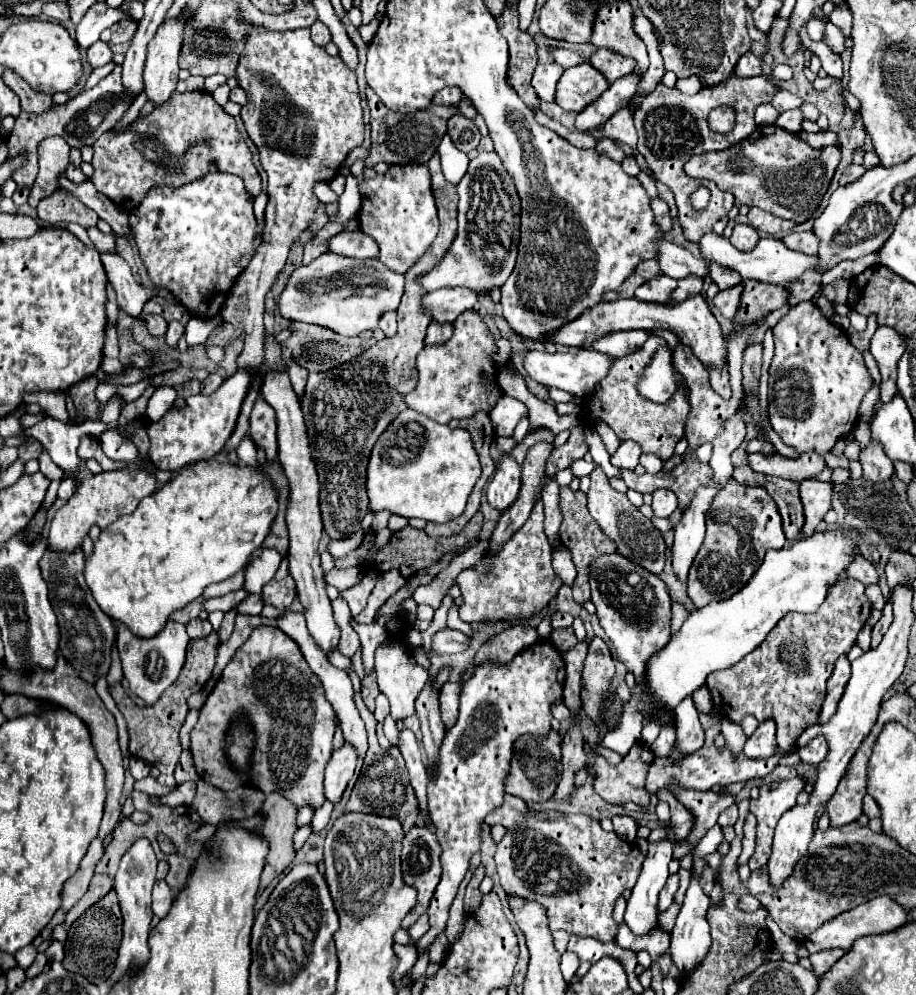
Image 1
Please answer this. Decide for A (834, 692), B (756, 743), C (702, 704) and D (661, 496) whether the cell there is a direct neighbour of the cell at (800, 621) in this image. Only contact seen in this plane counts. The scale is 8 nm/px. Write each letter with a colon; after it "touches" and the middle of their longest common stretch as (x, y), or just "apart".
A: touches (826, 686)
B: touches (776, 730)
C: touches (711, 695)
D: apart

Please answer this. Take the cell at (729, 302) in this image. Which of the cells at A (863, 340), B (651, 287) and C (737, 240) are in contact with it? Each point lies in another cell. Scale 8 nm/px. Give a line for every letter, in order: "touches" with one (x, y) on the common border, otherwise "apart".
A: apart
B: apart
C: apart

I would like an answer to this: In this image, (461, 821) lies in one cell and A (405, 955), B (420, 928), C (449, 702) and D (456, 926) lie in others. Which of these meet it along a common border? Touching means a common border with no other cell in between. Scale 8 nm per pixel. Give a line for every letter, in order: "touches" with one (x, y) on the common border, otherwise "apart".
A: touches (416, 950)
B: touches (427, 929)
C: touches (458, 707)
D: touches (454, 898)

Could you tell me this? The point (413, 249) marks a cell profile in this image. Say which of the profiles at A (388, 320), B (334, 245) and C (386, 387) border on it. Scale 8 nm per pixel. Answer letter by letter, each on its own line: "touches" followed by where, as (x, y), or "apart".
A: apart
B: touches (372, 239)
C: touches (437, 216)

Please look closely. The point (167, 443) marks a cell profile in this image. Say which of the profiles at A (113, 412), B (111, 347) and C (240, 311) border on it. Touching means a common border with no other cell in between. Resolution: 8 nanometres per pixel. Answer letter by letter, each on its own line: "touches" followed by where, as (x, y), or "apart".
A: apart
B: apart
C: touches (251, 368)

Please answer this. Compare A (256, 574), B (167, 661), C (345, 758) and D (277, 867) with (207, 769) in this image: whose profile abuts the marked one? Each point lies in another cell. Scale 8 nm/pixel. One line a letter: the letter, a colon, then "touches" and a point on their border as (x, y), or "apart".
A: apart
B: apart
C: touches (324, 776)
D: touches (287, 798)

